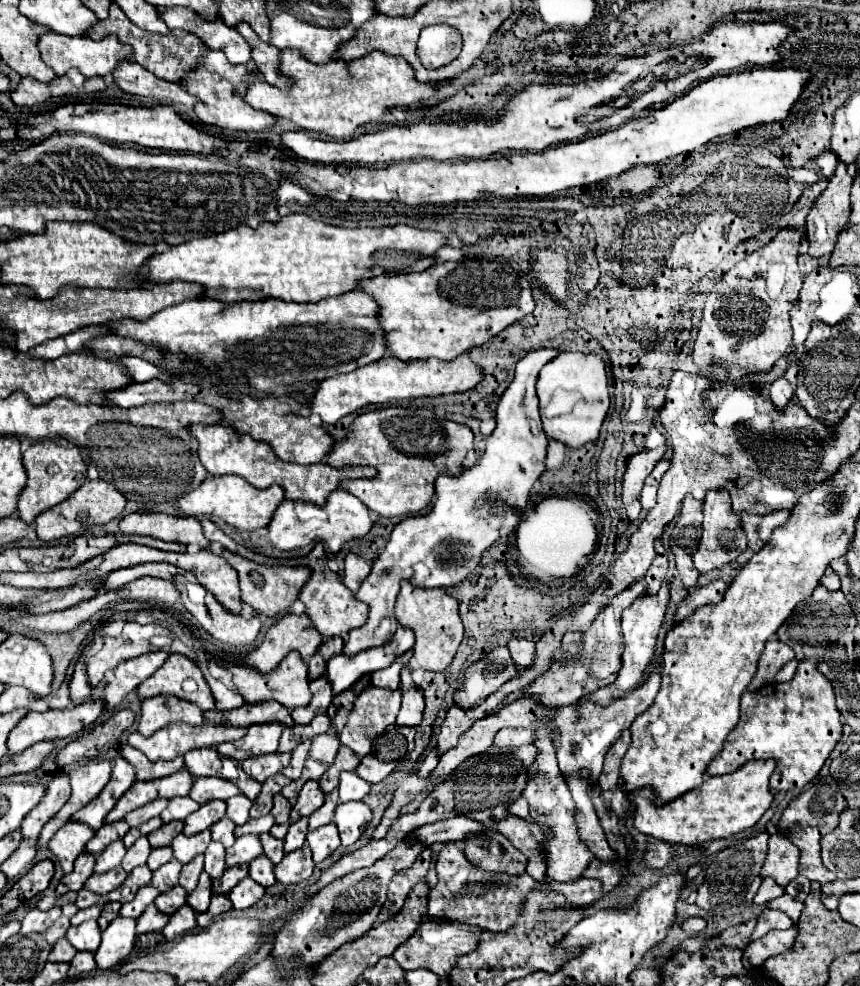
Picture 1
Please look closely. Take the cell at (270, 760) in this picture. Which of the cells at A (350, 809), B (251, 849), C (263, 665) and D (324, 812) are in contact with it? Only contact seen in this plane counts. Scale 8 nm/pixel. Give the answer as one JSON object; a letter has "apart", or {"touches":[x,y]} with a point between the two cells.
{"A":"apart","B":"apart","C":"apart","D":"apart"}

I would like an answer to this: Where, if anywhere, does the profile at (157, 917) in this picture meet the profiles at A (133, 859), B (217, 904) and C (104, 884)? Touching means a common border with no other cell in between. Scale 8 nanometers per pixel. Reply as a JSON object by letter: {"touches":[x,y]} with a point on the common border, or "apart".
{"A":"apart","B":"apart","C":"apart"}

